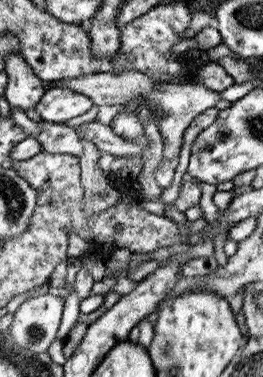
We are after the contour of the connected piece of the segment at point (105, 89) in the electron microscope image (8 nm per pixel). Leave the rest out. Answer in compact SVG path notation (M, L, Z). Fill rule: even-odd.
M131 70L130 72L123 72L122 74L113 74L111 71L93 74L90 76L73 78L73 79L61 79L59 86L55 84L54 87L49 87L47 90L52 88L69 88L70 90L75 90L85 94L95 105L125 105L126 103L133 104L133 100L137 103L146 103L148 108L153 112L161 112L163 117L161 117L160 134L164 140L164 153L163 160L159 164L154 176L157 184L164 190L169 188L175 180L176 168L180 161L181 145L184 139L186 128L190 125L190 122L201 112L205 112L209 108L215 107L216 103L221 100L221 95L213 90L208 90L205 86L197 85L195 82L191 81L185 85L180 84L160 84L159 81L153 81L153 79L148 78L143 72L138 72L137 70Z

